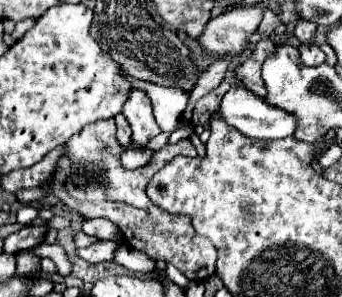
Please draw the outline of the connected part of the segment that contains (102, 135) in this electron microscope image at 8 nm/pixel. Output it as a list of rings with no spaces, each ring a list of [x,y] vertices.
[[[114,118],[110,120],[98,120],[92,122],[88,126],[84,126],[78,134],[74,134],[66,144],[64,144],[64,154],[60,156],[54,172],[52,172],[52,182],[48,186],[42,188],[22,188],[16,192],[16,200],[22,204],[30,204],[30,202],[40,202],[44,196],[56,196],[62,204],[66,204],[70,210],[76,210],[80,216],[84,218],[98,218],[104,216],[108,220],[112,220],[120,232],[122,238],[128,240],[126,244],[146,252],[152,260],[162,260],[168,264],[174,264],[188,280],[206,280],[208,276],[212,276],[212,268],[216,268],[216,250],[214,244],[208,238],[202,238],[200,234],[196,234],[190,218],[186,214],[168,214],[166,210],[162,210],[160,206],[156,206],[148,196],[146,196],[146,186],[150,182],[150,178],[166,164],[170,162],[174,156],[182,154],[182,156],[196,156],[196,148],[192,146],[190,140],[182,140],[178,144],[168,144],[162,150],[154,152],[152,160],[146,166],[134,168],[134,170],[126,170],[120,162],[120,154],[124,152],[124,148],[118,144],[116,140],[116,124]]]

